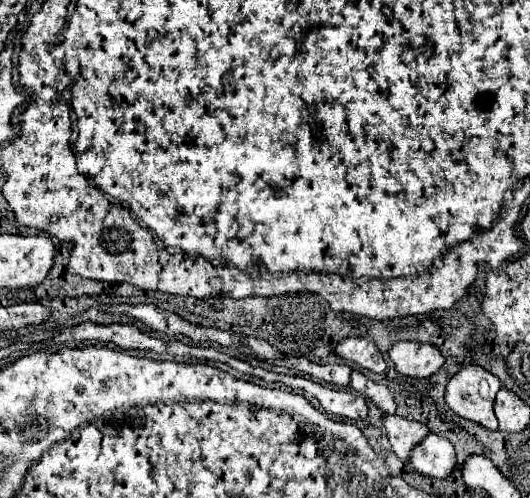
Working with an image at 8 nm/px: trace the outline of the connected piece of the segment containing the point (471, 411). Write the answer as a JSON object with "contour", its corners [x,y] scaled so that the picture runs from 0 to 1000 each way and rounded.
{"contour":[[[904,733],[866,741],[843,769],[840,809],[870,841],[904,849],[908,857],[934,865],[938,845],[930,829],[934,793],[945,781],[945,765]]]}

